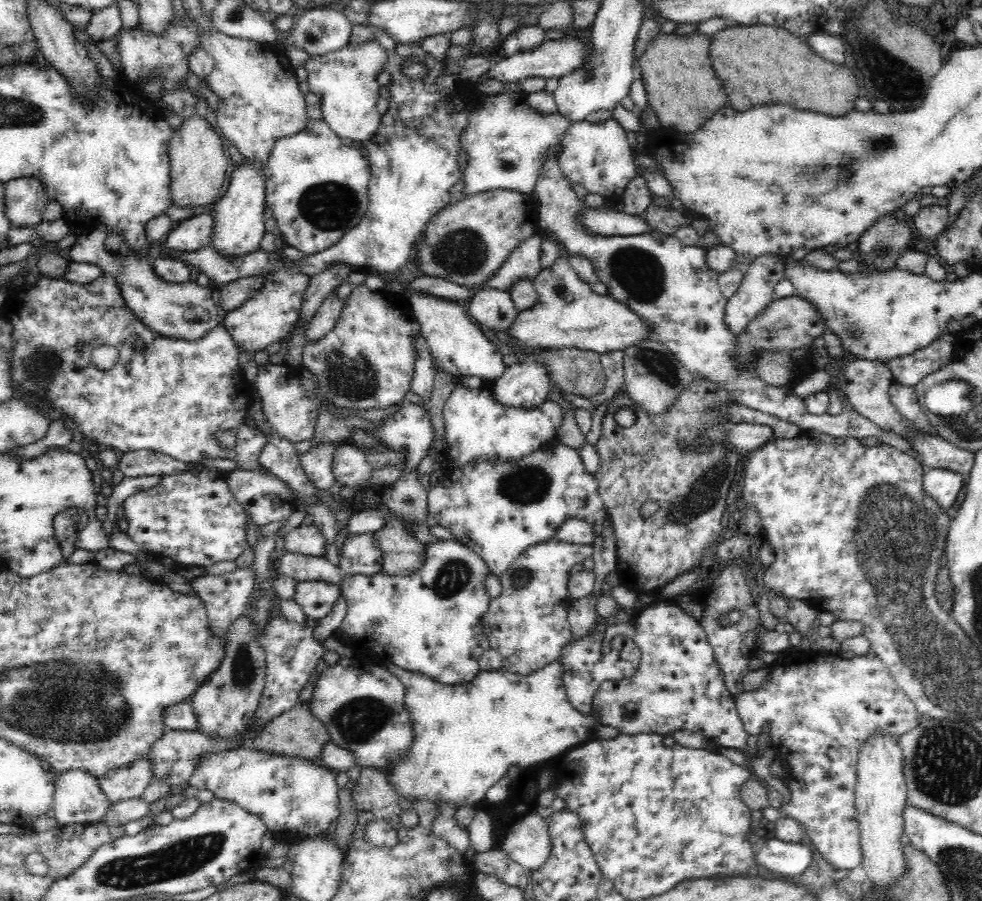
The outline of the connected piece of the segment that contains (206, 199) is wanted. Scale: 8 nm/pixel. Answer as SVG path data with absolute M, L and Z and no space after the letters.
M195 115L186 119L175 130L174 138L167 151L169 157L170 204L180 208L206 206L218 201L218 192L228 172L224 146L208 122Z

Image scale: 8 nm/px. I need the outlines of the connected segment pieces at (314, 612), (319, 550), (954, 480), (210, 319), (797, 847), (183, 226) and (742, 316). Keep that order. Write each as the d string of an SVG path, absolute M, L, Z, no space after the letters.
M300 582L296 591L294 601L302 608L306 617L312 617L316 621L326 617L338 596L341 596L341 588L324 582Z
M314 524L306 527L300 526L280 540L284 540L287 550L294 554L318 558L328 558L333 555L328 552L328 550L333 550L333 547L328 547L328 544L325 544L323 534Z
M926 469L923 472L923 489L945 511L956 502L965 477L946 469Z
M96 224L76 238L68 250L71 263L90 263L111 274L121 290L127 307L150 331L172 339L194 342L222 324L222 316L212 300L211 287L200 287L196 282L170 284L158 279L146 259L114 255L106 250L104 242L110 234L106 224Z
M776 837L766 840L760 849L753 849L756 864L782 874L782 876L798 876L812 862L812 852L802 843L786 842Z
M202 213L179 221L160 244L164 249L192 252L212 245L215 216Z
M764 255L756 257L750 264L743 266L744 275L740 288L736 294L727 299L724 308L724 325L728 327L730 333L738 338L745 328L752 322L763 310L774 301L774 287L777 282L784 278L784 261L782 255Z

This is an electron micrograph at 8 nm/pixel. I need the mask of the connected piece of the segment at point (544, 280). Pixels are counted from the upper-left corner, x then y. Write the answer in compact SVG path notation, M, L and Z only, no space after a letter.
M562 247L560 258L547 273L535 275L533 283L537 292L536 302L528 310L518 312L514 324L508 329L511 346L538 346L550 349L591 350L598 354L623 351L648 338L652 331L642 323L641 318L632 313L626 305L599 294L574 272L570 266L569 255Z

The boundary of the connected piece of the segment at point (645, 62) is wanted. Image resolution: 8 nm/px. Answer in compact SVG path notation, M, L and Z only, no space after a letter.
M659 33L639 58L641 80L648 94L649 110L658 116L663 127L696 134L702 126L729 104L721 80L708 58L709 36L697 33L675 35Z

